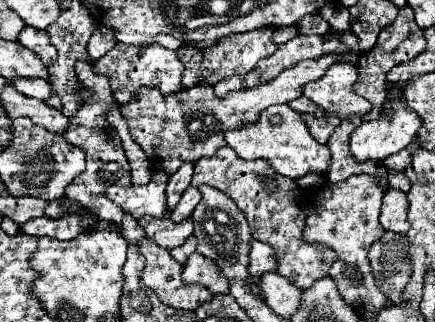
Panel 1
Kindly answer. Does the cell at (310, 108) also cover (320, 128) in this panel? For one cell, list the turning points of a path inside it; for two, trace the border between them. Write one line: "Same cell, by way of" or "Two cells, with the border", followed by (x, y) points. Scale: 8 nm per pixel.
Two cells, with the border (301, 114), (313, 115), (317, 118), (326, 118), (330, 115)

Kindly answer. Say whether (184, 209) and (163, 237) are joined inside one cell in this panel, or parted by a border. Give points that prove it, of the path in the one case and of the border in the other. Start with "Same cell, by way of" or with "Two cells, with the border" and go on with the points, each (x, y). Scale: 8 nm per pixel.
Two cells, with the border (166, 215), (176, 223), (181, 223), (182, 221), (184, 221), (184, 219), (191, 218)

